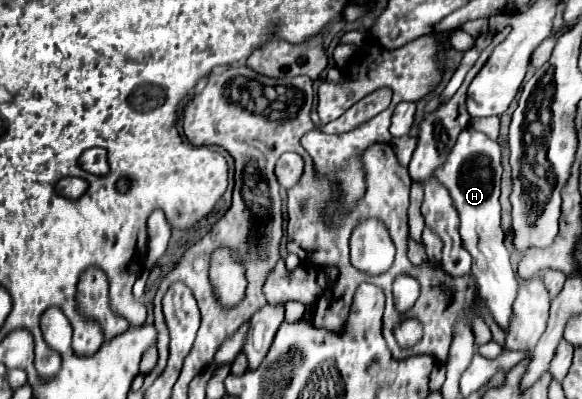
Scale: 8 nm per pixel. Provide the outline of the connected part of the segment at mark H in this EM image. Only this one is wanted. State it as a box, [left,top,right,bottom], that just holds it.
[434,127,518,327]

